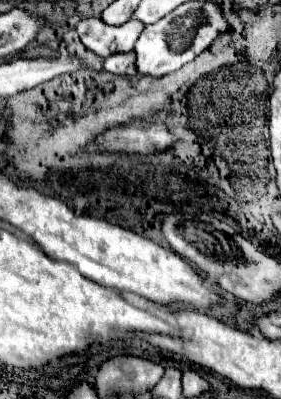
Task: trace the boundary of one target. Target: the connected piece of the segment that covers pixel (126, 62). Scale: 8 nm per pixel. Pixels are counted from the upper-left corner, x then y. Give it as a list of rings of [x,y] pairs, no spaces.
[[[129,51],[129,53],[113,53],[111,57],[105,59],[105,69],[109,73],[115,73],[115,75],[135,75],[137,69],[135,69],[135,51]]]

